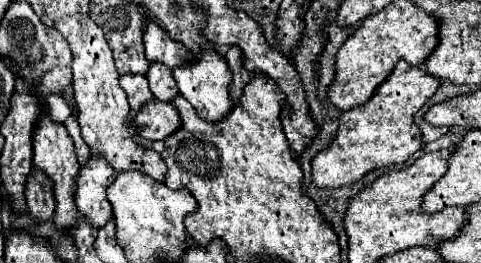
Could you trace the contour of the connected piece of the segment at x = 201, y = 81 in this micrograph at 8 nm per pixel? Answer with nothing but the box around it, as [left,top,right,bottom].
[173,50,233,122]

